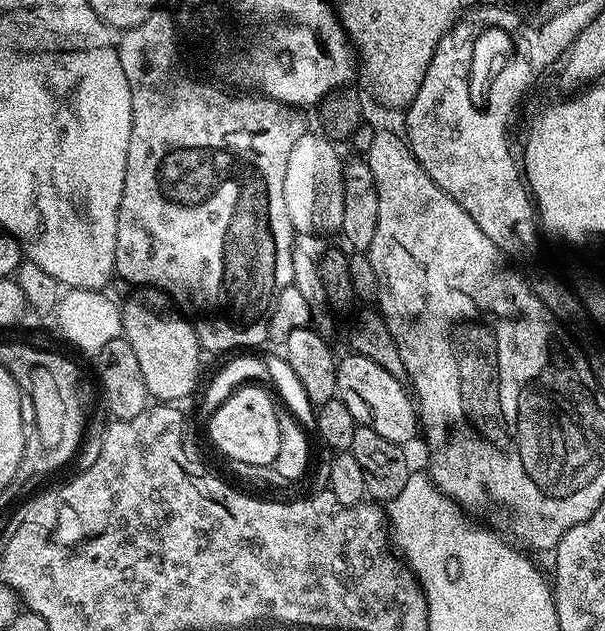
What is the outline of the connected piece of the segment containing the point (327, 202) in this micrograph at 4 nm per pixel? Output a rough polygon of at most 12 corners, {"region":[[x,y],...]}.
{"region":[[301,135],[283,198],[298,235],[338,233],[344,161],[328,137]]}

